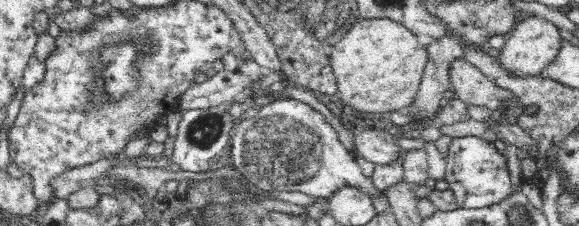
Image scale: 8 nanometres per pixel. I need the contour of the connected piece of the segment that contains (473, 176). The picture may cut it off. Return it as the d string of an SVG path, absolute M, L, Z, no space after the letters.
M476 136L453 138L446 155L445 182L453 190L455 200L460 208L477 210L491 204L499 204L513 194L523 192L523 185L513 184L511 172L507 165L505 153L501 153L494 142L485 141Z

